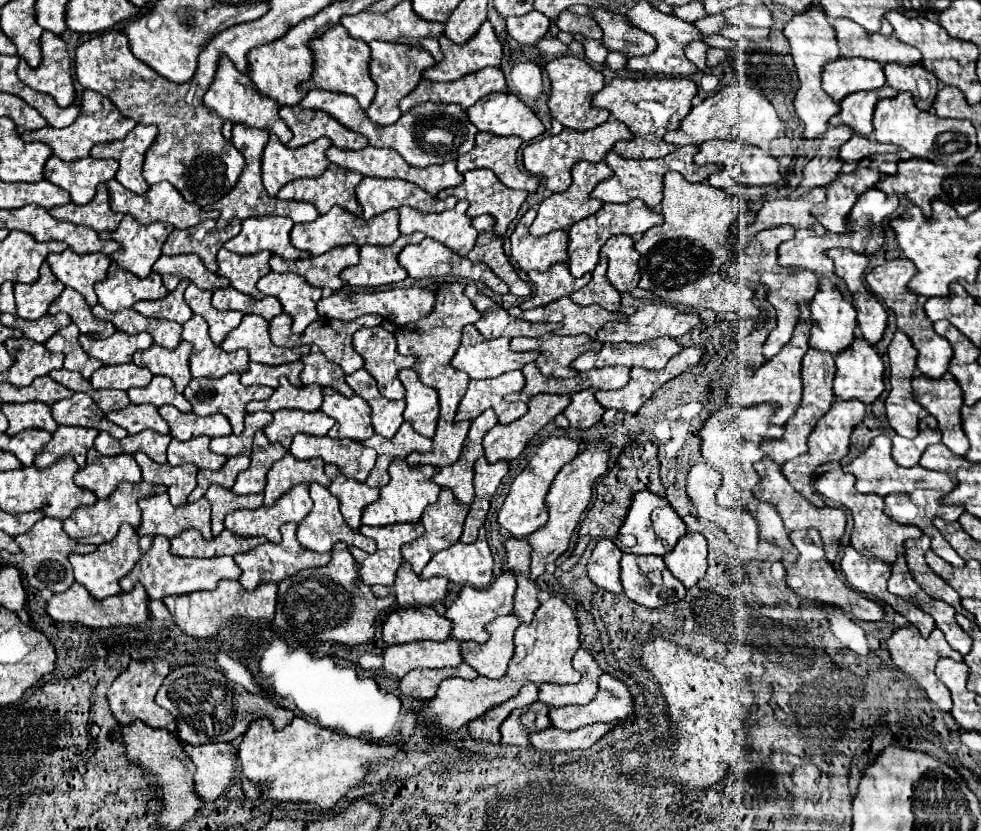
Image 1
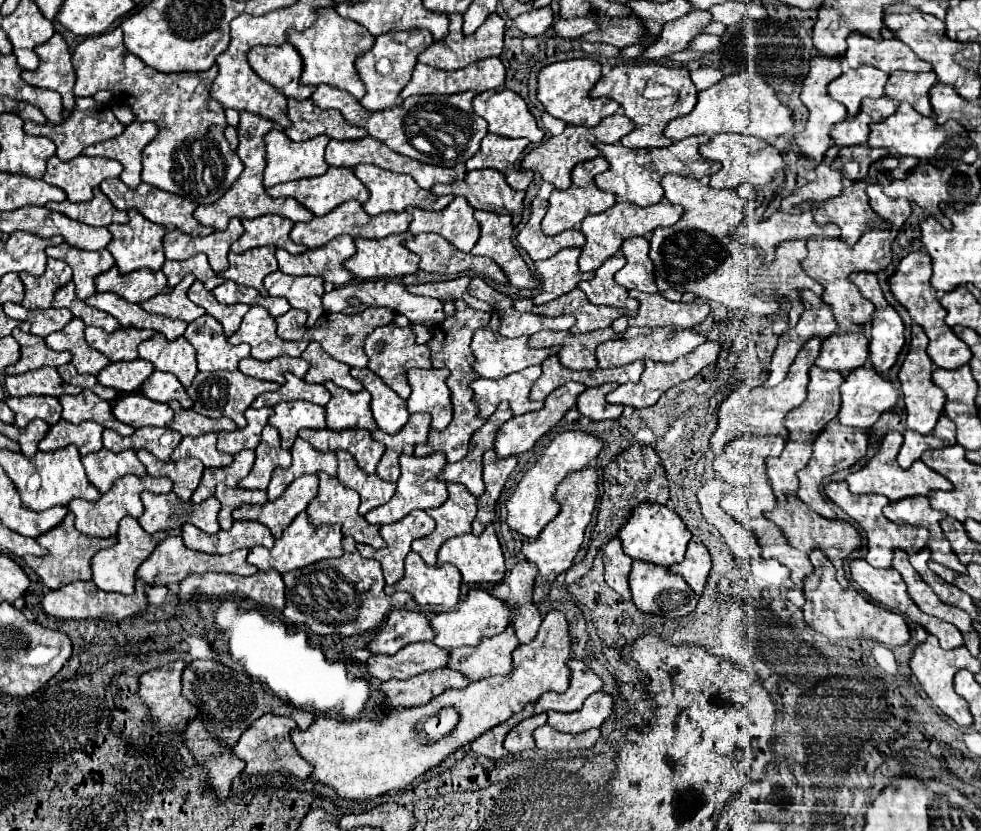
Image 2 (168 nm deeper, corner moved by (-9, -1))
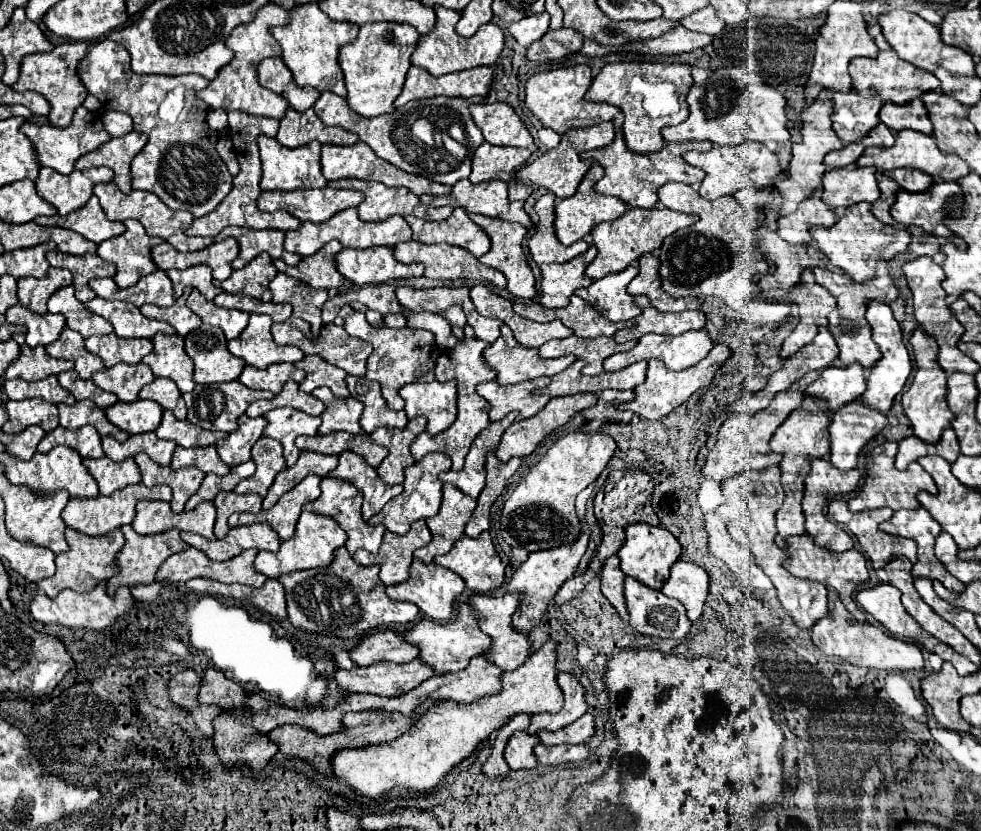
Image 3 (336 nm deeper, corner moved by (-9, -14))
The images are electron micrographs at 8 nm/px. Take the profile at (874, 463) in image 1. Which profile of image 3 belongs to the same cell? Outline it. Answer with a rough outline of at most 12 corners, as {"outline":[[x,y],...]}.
{"outline":[[897,443],[867,457],[851,511],[917,509],[917,493],[937,487],[919,463],[895,469]]}

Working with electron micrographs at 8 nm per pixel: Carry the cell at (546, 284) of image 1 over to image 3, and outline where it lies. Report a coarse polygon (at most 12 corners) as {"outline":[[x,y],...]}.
{"outline":[[587,253],[553,265],[541,265],[541,299],[547,309],[567,307],[579,287],[591,283]]}

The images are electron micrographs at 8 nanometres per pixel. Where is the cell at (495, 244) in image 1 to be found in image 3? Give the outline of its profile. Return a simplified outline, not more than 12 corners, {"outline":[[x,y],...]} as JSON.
{"outline":[[469,215],[491,239],[481,257],[507,277],[507,291],[533,299],[535,277],[521,243],[527,229]]}

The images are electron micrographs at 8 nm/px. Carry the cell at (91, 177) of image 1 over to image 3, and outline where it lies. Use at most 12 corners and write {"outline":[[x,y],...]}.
{"outline":[[43,167],[35,187],[69,215],[85,207],[95,185],[113,181],[107,167],[61,175]]}

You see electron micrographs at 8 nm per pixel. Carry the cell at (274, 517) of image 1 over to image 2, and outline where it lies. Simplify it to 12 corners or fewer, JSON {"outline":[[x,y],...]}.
{"outline":[[305,474],[275,502],[239,506],[233,520],[257,520],[275,538],[317,496]]}

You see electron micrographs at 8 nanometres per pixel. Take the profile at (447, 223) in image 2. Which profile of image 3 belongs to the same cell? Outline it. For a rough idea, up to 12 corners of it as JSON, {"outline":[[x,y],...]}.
{"outline":[[465,209],[445,221],[405,217],[419,243],[489,251],[489,237]]}

